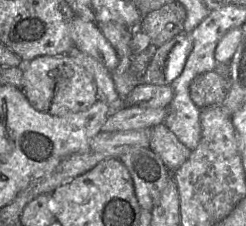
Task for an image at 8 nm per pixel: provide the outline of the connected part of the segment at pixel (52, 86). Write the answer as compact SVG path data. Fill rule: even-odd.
M69 54L41 56L25 62L21 88L33 108L51 115L84 111L98 100L92 76Z

